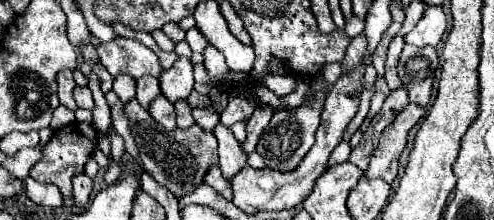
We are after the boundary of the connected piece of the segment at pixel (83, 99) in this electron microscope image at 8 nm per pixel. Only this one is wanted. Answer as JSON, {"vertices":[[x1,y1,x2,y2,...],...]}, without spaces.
{"vertices":[[75,86,73,90,73,98,77,102,79,108,87,108,87,110,93,110,93,96,91,96,91,90,87,86]]}

